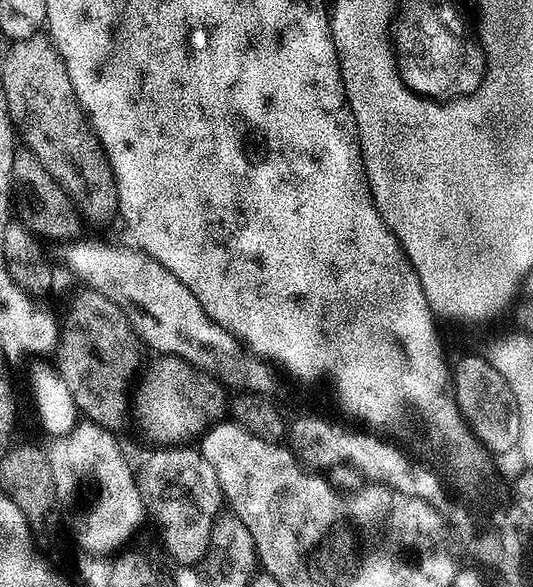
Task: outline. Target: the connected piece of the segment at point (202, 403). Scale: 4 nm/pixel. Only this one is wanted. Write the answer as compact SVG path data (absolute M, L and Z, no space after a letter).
M160 354L155 359L156 361L148 369L146 369L147 367L143 369L146 386L139 390L137 396L135 393L134 420L136 416L137 422L146 429L145 438L153 440L156 446L187 445L189 442L195 441L209 425L221 419L220 411L223 408L225 411L226 408L225 389L209 373L196 368L192 364L187 364L182 358Z

